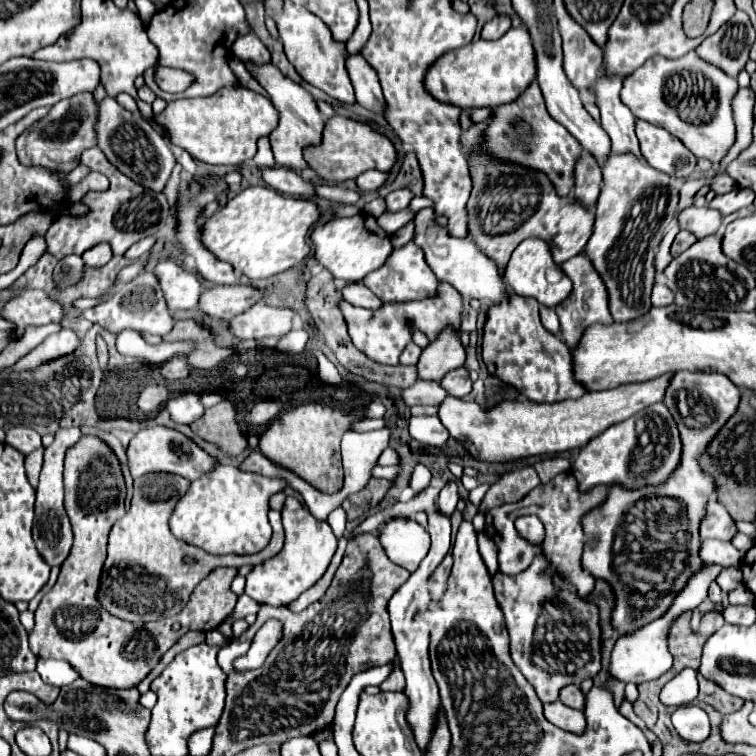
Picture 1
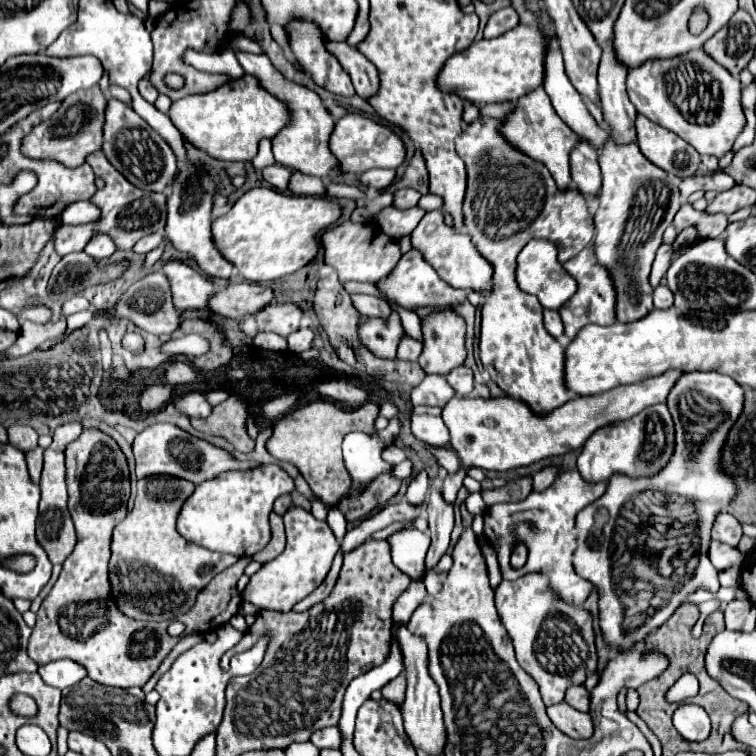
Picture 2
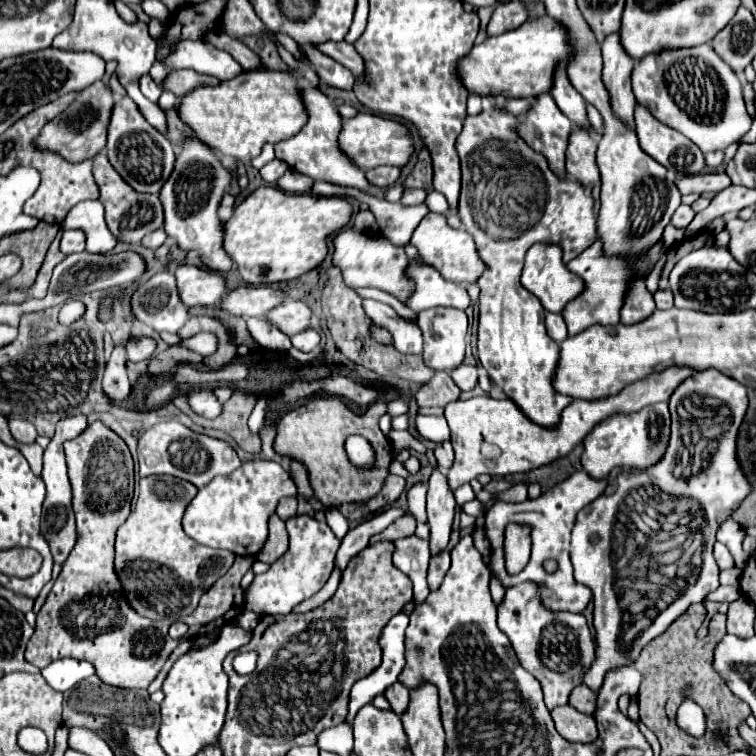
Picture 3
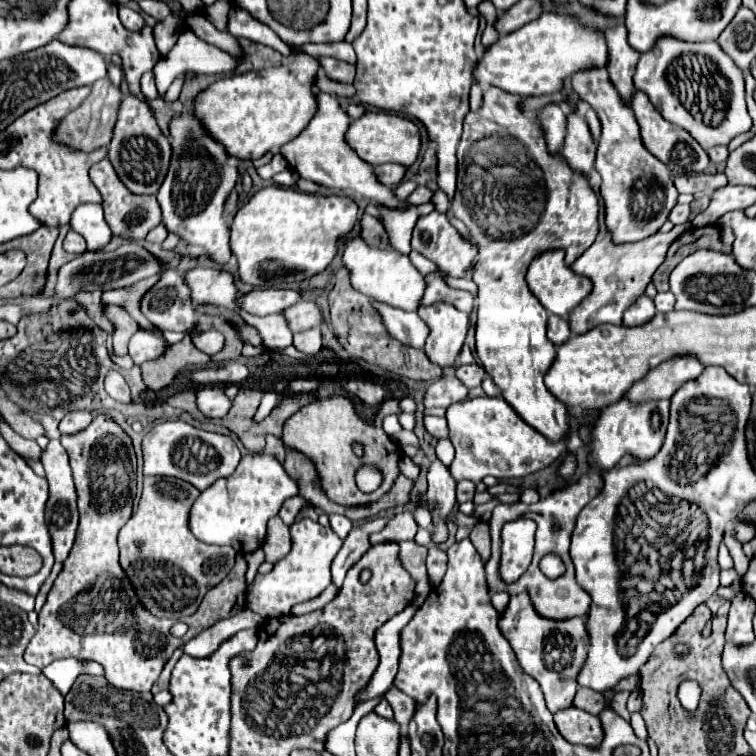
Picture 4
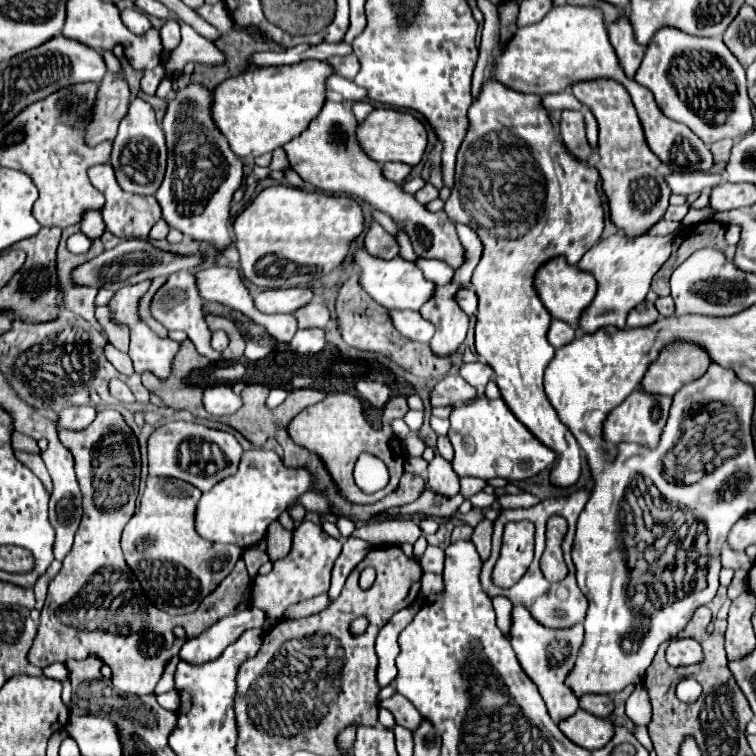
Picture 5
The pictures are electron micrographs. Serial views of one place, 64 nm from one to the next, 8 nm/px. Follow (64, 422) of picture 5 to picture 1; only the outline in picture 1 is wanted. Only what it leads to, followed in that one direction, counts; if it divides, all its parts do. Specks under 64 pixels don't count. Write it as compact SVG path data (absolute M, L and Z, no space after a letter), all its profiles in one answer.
M64 428L56 432L56 440L44 450L44 466L42 466L42 474L40 474L40 484L36 488L36 520L34 520L34 540L36 540L36 548L40 550L40 556L52 566L60 566L67 558L72 544L73 534L68 515L64 506L62 506L62 498L64 498L64 490L62 490L62 466L64 466L64 454L66 450L78 442L80 438L80 430L78 428Z

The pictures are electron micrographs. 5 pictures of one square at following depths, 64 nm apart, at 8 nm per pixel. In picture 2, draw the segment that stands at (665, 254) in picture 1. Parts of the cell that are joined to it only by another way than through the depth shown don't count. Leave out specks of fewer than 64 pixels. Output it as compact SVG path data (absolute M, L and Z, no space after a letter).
M662 244L658 248L658 254L656 254L656 260L652 264L652 274L650 274L650 284L652 286L658 286L662 276L666 274L668 266L670 266L670 260L672 260L672 246L668 244Z

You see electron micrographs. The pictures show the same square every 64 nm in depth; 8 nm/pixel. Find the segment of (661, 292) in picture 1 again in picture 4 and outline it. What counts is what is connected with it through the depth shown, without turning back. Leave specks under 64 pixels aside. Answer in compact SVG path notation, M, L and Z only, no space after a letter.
M664 292L664 294L656 294L656 298L654 298L654 302L656 302L656 310L658 312L670 312L670 310L674 310L674 296L670 294L670 292Z

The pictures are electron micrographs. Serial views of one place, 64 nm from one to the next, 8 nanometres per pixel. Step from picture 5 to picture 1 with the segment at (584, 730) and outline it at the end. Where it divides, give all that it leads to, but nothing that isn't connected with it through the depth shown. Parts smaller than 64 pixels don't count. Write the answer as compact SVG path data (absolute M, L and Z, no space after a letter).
M550 702L544 704L544 716L548 722L552 722L554 726L574 732L574 734L582 734L584 732L584 714L580 710L568 708L562 702Z

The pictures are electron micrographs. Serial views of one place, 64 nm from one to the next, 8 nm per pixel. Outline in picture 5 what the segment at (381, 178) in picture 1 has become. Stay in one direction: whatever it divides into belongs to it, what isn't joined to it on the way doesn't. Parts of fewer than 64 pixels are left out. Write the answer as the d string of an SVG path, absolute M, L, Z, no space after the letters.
M386 162L386 164L382 166L382 170L384 170L384 178L390 178L392 182L402 184L402 182L406 180L408 172L412 170L412 166L402 164L402 162Z

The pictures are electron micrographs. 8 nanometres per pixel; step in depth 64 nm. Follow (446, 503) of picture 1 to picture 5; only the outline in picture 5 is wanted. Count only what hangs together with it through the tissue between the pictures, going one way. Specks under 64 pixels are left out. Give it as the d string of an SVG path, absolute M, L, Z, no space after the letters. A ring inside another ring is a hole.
M674 342L666 346L660 358L648 368L640 388L646 394L660 394L660 396L674 396L680 386L700 378L710 366L708 354L688 342ZM478 398L478 400L470 400L462 406L456 406L450 414L448 438L456 452L456 456L452 460L452 468L456 470L458 476L474 476L474 478L484 478L484 480L496 477L506 480L526 480L526 478L536 476L538 472L542 472L556 460L556 452L548 450L548 446L544 446L534 434L530 434L530 430L526 426L522 426L522 422L510 412L510 408L506 406L506 402L502 398L498 398L498 400Z

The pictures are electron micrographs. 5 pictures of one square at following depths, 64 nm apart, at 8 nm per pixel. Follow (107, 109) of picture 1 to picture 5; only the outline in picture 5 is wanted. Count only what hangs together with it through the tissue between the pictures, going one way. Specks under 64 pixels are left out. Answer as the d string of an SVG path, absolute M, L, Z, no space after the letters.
M132 98L128 106L128 114L122 118L118 126L118 134L112 144L110 164L116 172L116 180L130 194L156 194L160 182L164 180L166 156L168 156L168 148L164 142L164 132L156 122L152 106L140 98Z

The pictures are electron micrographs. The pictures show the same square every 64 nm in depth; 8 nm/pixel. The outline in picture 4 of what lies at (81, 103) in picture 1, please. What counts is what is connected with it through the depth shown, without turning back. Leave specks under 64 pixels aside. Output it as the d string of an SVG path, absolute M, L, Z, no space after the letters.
M108 78L94 82L88 98L78 106L78 110L68 112L68 116L60 120L60 126L56 126L56 142L64 142L64 146L72 146L72 150L86 150L86 152L108 146L112 140L112 128L116 122L120 100L122 90L114 88Z

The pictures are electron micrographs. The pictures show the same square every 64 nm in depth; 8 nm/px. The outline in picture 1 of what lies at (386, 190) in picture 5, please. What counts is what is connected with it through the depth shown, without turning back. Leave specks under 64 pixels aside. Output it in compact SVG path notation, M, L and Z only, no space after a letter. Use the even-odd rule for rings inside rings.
M248 64L246 68L270 94L270 98L280 114L280 122L278 122L276 130L272 130L272 134L270 134L270 144L272 144L276 164L292 168L292 170L304 170L306 162L302 158L302 148L310 146L310 144L318 144L322 138L322 128L324 128L324 120L316 108L316 100L300 84L282 76L274 64L266 64L266 66ZM422 208L416 212L414 242L424 250L426 262L438 276L438 280L452 284L466 298L476 298L480 302L490 302L490 304L504 302L510 296L510 292L502 274L498 272L496 262L490 260L470 238L452 238L446 228L434 224L434 216L436 214L432 208Z

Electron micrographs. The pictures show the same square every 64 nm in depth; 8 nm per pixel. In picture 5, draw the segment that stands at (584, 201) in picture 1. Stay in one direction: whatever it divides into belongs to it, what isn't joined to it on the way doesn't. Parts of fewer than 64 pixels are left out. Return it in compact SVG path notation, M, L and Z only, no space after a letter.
M564 110L562 112L562 122L560 122L560 134L566 150L578 160L588 164L588 158L592 156L592 146L588 144L586 138L586 128L584 128L584 118L580 112Z

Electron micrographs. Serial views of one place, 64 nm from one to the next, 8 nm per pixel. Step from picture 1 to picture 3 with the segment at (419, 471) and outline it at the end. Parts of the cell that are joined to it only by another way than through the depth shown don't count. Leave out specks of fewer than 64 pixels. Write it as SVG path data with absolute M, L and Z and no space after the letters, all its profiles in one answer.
M416 482L408 490L408 510L416 520L426 522L426 484L424 482Z

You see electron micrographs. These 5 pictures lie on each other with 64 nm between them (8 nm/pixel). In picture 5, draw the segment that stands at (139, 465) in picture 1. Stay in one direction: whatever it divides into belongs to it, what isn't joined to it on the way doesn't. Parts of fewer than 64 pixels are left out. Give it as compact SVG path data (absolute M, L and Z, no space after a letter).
M168 422L158 426L148 438L148 474L172 476L208 492L222 478L238 470L242 448L230 432L220 432L194 422Z

